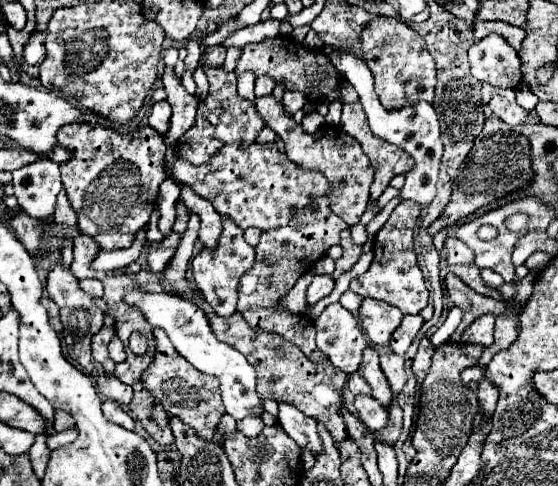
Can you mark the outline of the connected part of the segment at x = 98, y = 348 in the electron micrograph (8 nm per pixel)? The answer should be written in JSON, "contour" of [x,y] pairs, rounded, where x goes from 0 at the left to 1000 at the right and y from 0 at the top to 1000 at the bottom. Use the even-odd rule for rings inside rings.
{"contour":[[[185,673],[185,677],[167,693],[167,702],[163,702],[167,735],[170,735],[170,743],[177,743],[177,747],[188,755],[192,767],[203,767],[203,759],[206,759],[206,747],[199,743],[195,726],[192,726],[192,710],[195,710],[195,702],[199,702],[203,689],[206,689],[203,673]]]}

